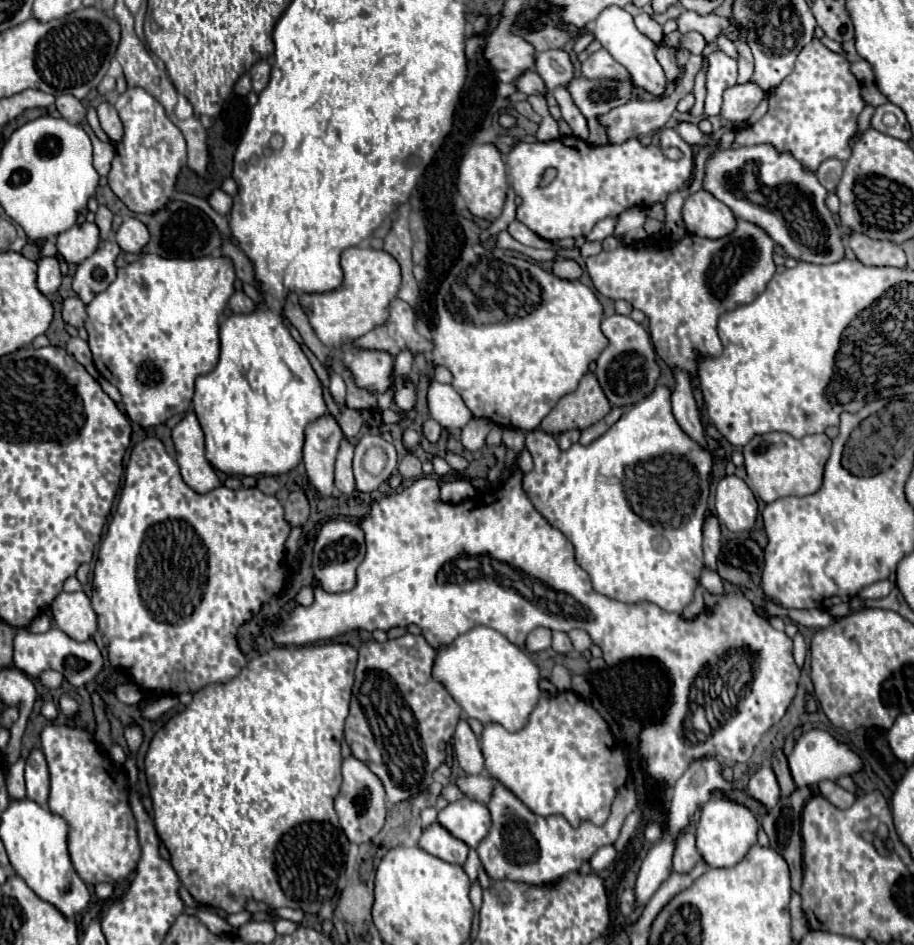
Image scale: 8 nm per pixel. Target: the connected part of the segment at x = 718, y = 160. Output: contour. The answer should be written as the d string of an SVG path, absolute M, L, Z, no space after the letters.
M677 121L675 131L691 147L713 145L713 151L705 161L703 189L725 203L735 217L761 225L761 229L797 261L829 265L845 259L847 245L843 229L839 229L833 213L825 205L827 189L817 181L815 173L805 169L791 153L781 153L769 143L721 149L721 141L713 135L705 135L689 121Z

